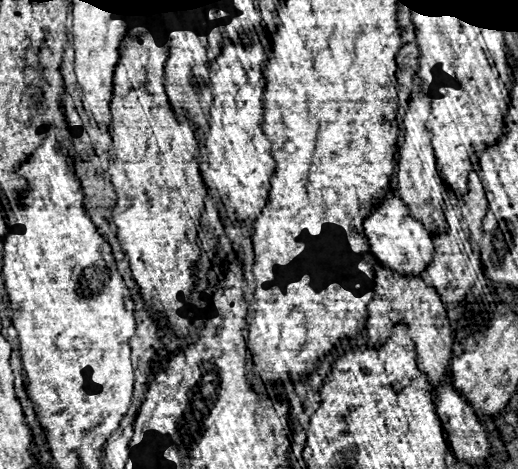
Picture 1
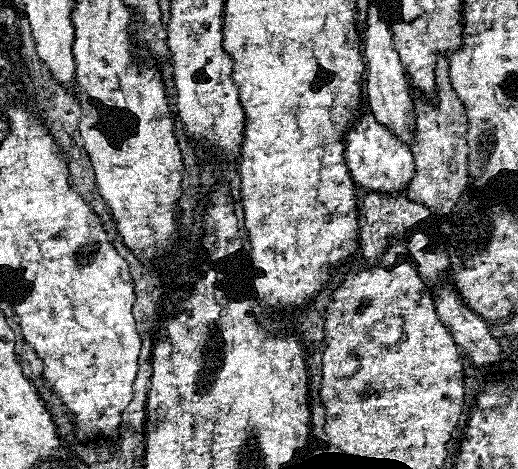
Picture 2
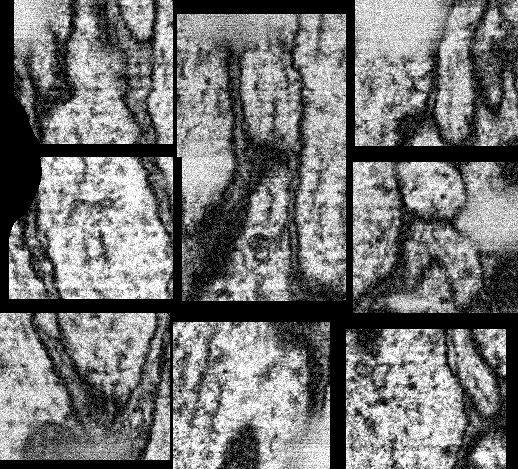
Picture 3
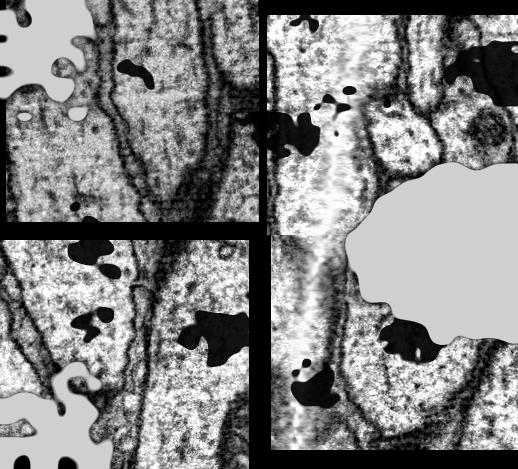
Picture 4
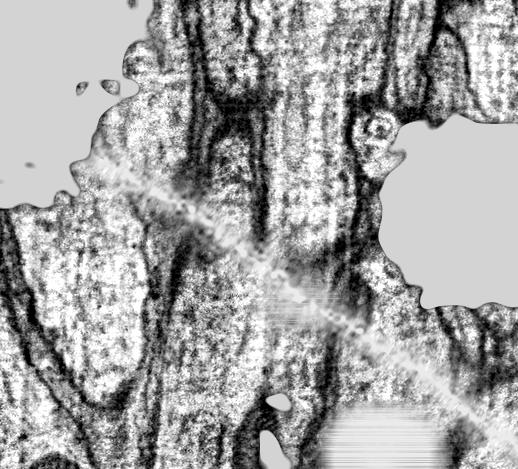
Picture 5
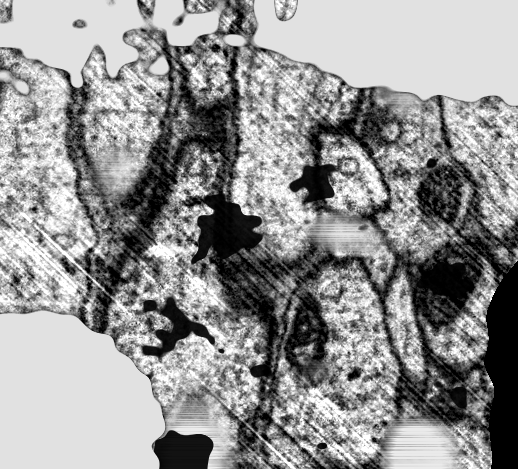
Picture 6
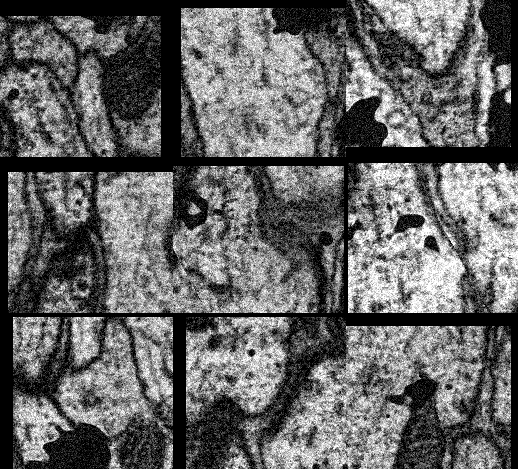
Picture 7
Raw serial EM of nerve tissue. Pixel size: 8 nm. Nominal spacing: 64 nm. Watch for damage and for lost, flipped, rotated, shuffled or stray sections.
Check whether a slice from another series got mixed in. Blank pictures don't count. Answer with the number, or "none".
none

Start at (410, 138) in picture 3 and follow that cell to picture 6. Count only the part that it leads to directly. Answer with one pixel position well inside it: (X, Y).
(364, 194)

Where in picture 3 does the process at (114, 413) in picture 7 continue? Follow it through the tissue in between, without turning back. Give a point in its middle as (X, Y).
(498, 174)

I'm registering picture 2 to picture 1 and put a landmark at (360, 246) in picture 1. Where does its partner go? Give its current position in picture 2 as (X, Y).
(345, 181)

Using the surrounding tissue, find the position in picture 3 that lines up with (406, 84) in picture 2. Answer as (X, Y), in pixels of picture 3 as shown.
(474, 108)

